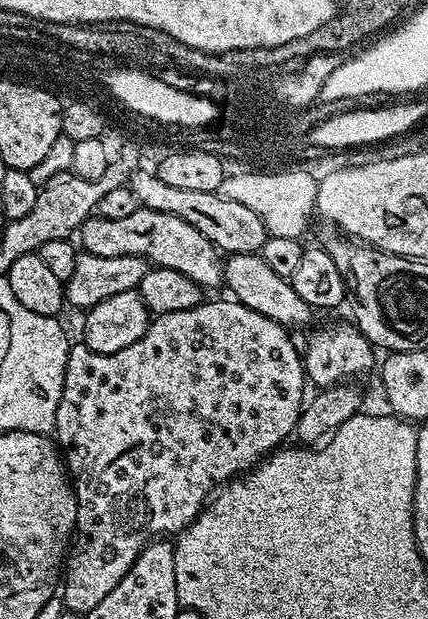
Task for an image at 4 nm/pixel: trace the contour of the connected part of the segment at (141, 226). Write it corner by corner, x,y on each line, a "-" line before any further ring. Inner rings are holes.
141,206
136,210
136,214
128,214
128,218
104,218
95,214
83,222
76,236
80,241
82,252
91,252
100,258
142,256
151,265
159,268
171,268
192,278
194,284
206,290
216,287
218,283
221,285
224,280
224,260
218,249
214,247
214,243
208,238
204,238
204,234
200,234
200,230
196,230
196,226
184,222
184,218
176,218
176,214
164,214
160,210

